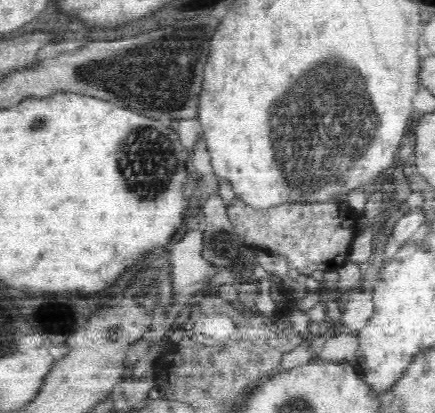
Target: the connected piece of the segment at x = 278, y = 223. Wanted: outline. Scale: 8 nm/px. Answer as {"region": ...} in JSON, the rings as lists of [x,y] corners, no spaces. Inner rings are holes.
{"region":[[[348,191],[337,194],[328,200],[313,200],[312,202],[309,200],[285,200],[264,208],[249,206],[241,196],[235,194],[228,203],[227,213],[236,234],[246,245],[285,255],[289,260],[289,267],[306,276],[311,275],[315,269],[333,270],[348,262],[353,239],[359,232],[358,223],[363,217],[363,213],[359,211],[352,215]]]}

